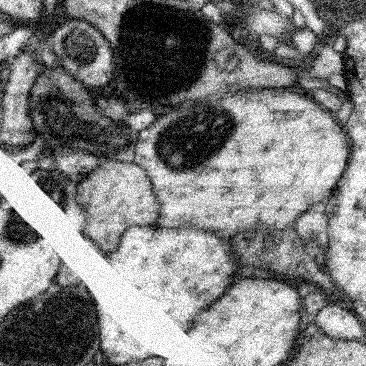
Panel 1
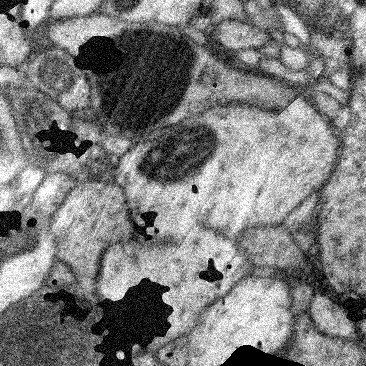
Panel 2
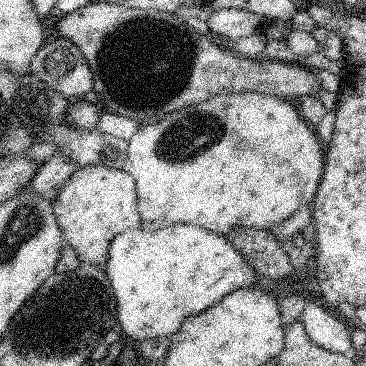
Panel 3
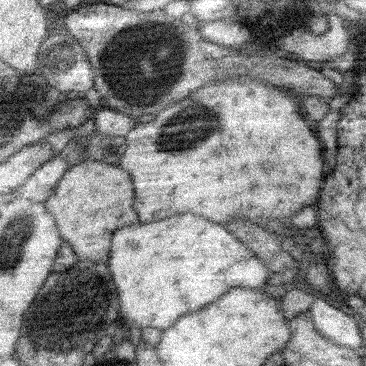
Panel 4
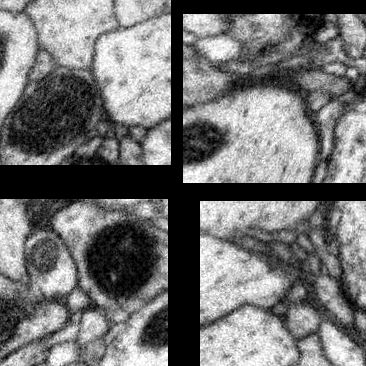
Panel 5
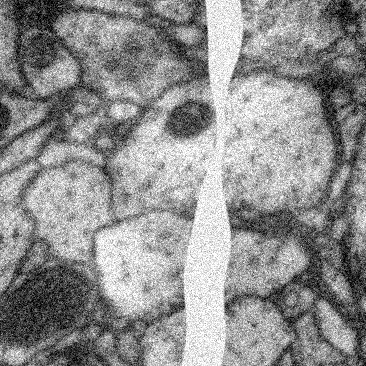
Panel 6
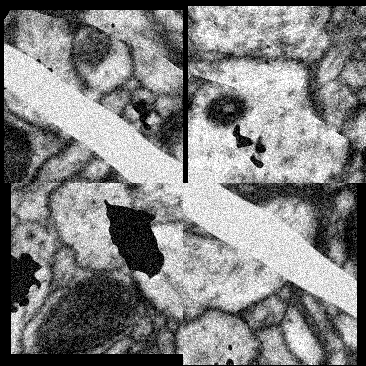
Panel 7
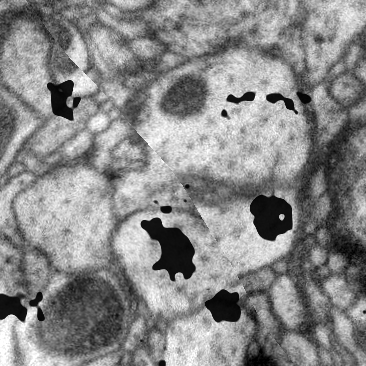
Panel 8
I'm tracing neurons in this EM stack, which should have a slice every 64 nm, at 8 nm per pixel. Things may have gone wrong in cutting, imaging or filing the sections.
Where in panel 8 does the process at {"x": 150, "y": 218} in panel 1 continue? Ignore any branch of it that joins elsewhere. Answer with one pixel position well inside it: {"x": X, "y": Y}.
{"x": 68, "y": 222}

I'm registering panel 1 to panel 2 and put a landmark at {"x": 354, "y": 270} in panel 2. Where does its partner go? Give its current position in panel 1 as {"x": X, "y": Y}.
{"x": 362, "y": 278}

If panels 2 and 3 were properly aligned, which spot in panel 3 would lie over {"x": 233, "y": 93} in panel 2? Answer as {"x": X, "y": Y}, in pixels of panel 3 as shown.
{"x": 241, "y": 85}

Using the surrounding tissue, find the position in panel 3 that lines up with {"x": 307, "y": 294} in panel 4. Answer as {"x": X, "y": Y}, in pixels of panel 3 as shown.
{"x": 298, "y": 296}

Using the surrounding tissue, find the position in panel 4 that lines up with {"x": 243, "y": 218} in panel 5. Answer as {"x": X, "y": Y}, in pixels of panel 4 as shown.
{"x": 226, "y": 196}

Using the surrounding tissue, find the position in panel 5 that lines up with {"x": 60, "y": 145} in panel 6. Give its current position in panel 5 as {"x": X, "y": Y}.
{"x": 64, "y": 349}

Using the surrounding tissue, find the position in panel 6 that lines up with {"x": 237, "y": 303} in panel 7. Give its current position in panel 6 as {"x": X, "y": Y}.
{"x": 262, "y": 288}

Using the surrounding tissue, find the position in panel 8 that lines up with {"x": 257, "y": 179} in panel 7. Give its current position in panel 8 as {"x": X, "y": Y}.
{"x": 216, "y": 177}

